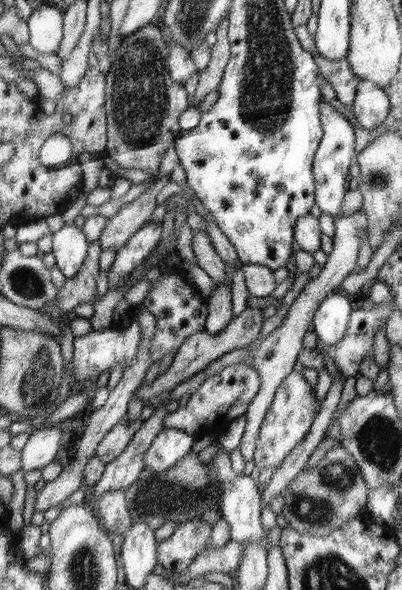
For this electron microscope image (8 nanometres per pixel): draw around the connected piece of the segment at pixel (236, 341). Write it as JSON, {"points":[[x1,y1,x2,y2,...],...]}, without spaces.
{"points":[[247,308,240,315,237,315,232,321,218,334,211,335,205,329,196,332,193,336,188,338,186,342,181,344,181,348,175,355,171,366,163,373,159,375,151,385,143,385,137,389,137,396,143,403,157,399,157,396,165,394,167,390,173,390,179,384,185,382,185,380,199,374,203,369,207,368,209,364,214,363,215,360,223,358,223,355,229,354,233,350,239,350,239,348,245,348,255,342,255,339,259,338,259,333,262,331,263,311,260,308]]}

